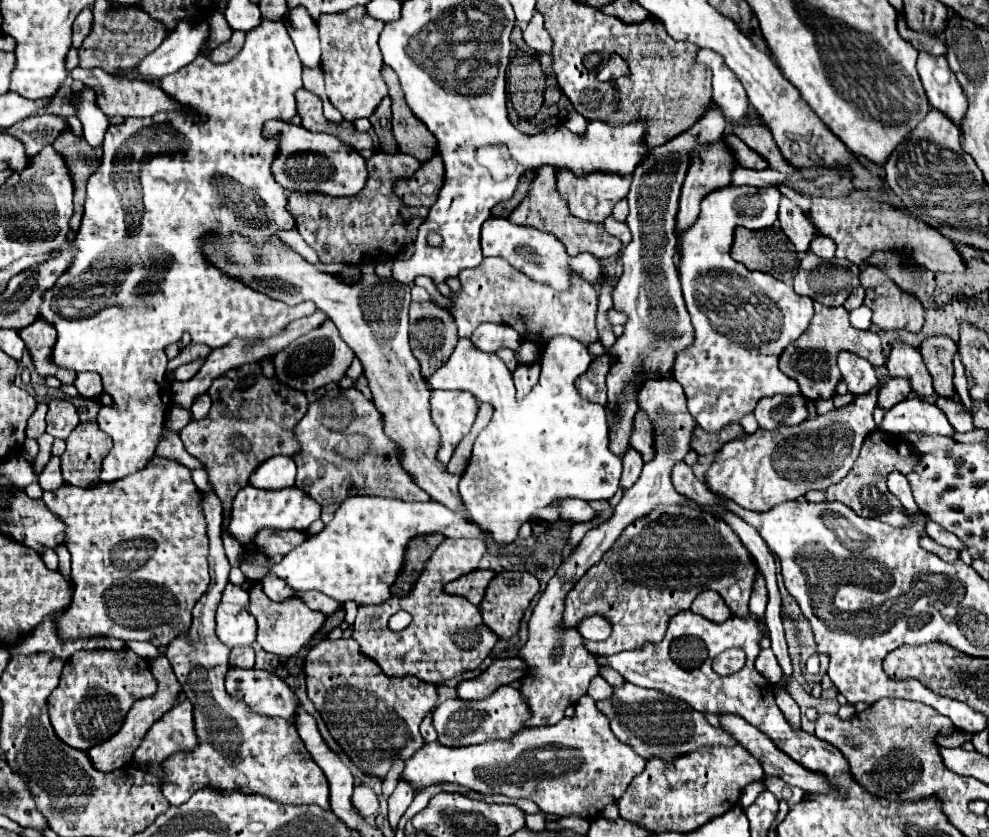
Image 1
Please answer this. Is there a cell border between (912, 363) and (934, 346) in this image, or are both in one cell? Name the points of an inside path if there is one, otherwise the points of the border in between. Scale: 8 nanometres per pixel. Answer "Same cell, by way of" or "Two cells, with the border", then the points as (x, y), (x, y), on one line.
Two cells, with the border (918, 348), (918, 350), (921, 352), (923, 361), (925, 362), (925, 365), (927, 366), (929, 373), (931, 374), (933, 387), (935, 390), (935, 397)

